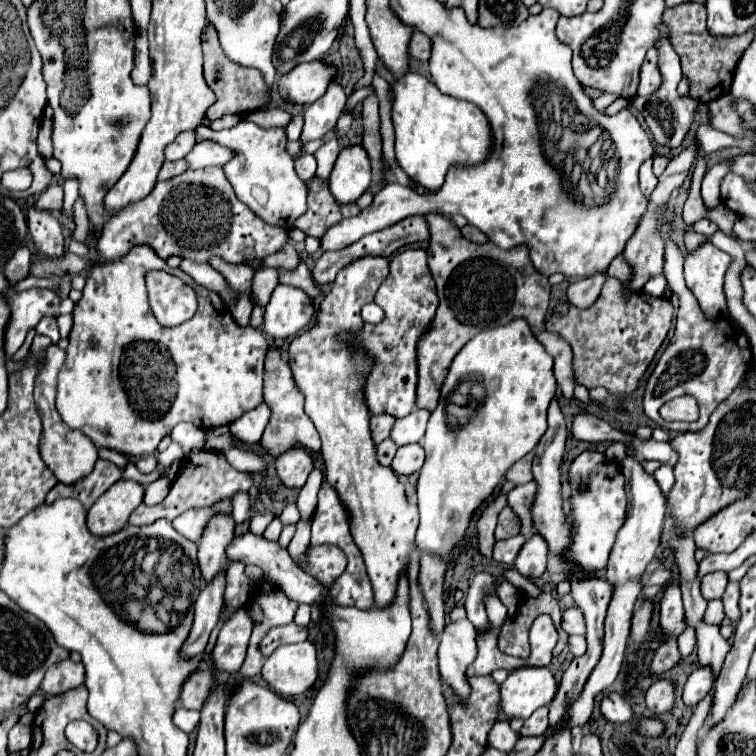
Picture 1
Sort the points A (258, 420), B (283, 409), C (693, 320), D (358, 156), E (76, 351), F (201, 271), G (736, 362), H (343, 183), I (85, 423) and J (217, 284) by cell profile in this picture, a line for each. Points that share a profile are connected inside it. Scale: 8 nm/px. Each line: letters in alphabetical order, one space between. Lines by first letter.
A
B
C G
D H
E I
F J

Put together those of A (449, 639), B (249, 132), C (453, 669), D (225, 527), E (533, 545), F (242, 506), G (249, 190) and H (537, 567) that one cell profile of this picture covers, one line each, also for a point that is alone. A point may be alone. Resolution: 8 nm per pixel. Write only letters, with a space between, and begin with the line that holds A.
A C
B G
D
E H
F

